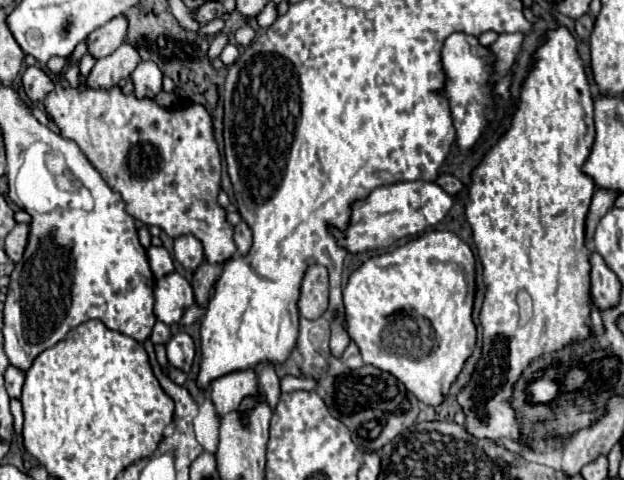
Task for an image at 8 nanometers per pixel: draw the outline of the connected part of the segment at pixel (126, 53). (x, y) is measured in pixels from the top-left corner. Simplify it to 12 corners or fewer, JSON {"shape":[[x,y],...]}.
{"shape":[[129,44],[95,62],[87,88],[109,90],[141,58]]}

